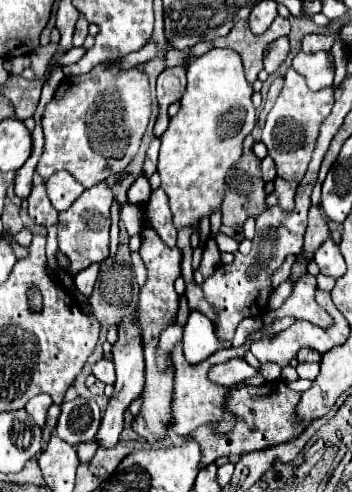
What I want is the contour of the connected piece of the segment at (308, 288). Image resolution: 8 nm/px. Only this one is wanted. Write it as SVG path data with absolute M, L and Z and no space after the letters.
M305 274L303 278L297 280L293 294L283 302L283 306L279 310L273 310L269 314L265 314L265 326L269 326L275 318L283 318L283 316L293 316L297 320L307 320L311 324L317 324L321 328L329 328L329 324L333 322L333 318L319 308L319 304L313 298L317 284L315 278L311 274Z

